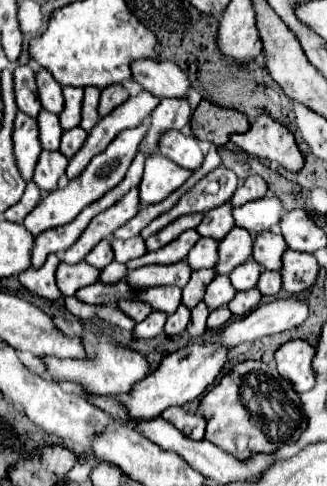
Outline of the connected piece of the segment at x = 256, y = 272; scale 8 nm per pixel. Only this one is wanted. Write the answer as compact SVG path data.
M245 261L243 265L235 267L229 275L233 287L237 291L247 291L247 289L253 289L257 287L257 281L259 281L259 275L261 275L261 265L257 261Z

